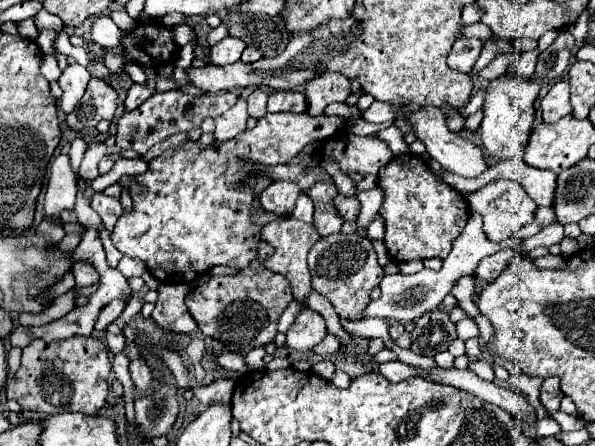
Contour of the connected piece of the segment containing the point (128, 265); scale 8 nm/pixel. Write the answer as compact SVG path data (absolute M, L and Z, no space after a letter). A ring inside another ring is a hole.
M122 257L120 263L118 263L118 271L130 279L130 277L140 277L144 271L146 271L146 265L144 261L140 259L134 259L134 257Z

